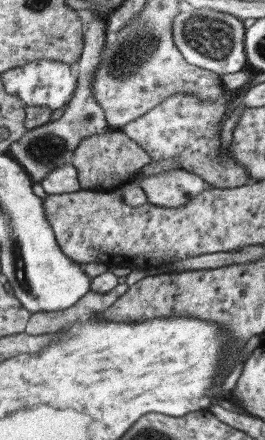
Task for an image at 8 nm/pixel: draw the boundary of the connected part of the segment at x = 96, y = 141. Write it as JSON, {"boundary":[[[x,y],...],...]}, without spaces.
{"boundary":[[[111,129],[103,135],[88,135],[74,148],[71,160],[80,189],[95,192],[109,192],[121,187],[129,177],[149,162],[149,155],[119,129]]]}

